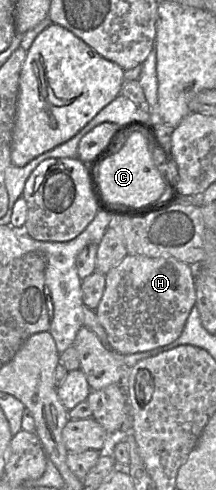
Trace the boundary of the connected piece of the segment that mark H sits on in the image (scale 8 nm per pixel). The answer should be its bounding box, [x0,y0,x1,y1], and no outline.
[95,254,196,355]

